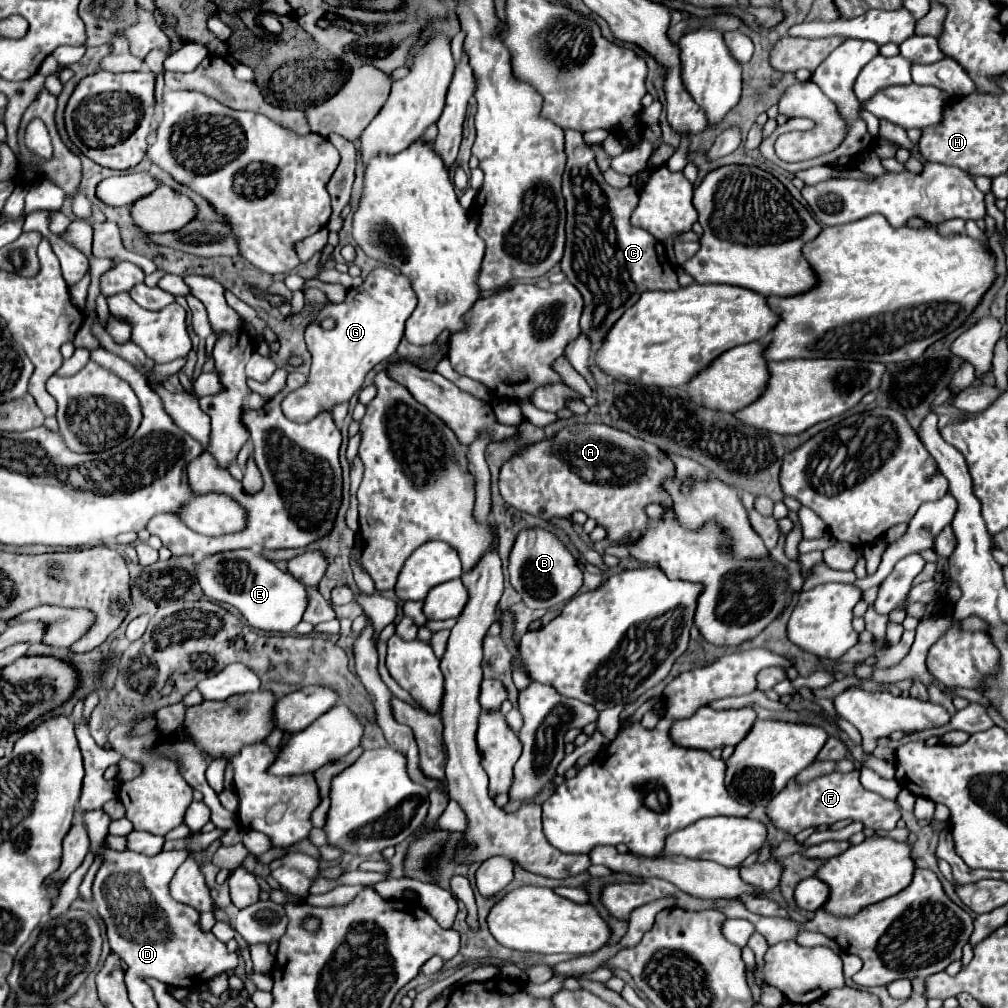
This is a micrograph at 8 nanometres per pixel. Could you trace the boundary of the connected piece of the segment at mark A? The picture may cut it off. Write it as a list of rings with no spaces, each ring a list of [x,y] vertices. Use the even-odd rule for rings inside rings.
[[[575,424],[563,428],[551,440],[543,440],[527,446],[519,454],[515,454],[509,462],[505,462],[499,474],[499,490],[503,500],[515,510],[537,514],[545,520],[551,520],[553,516],[567,518],[575,510],[583,510],[589,518],[595,518],[599,526],[607,528],[609,540],[623,542],[633,532],[641,532],[643,526],[647,526],[647,520],[643,520],[643,508],[647,504],[661,502],[663,506],[671,506],[671,502],[667,502],[667,498],[659,494],[659,478],[663,478],[663,474],[675,474],[675,466],[673,462],[669,462],[665,452],[659,450],[655,444],[643,442],[611,426]]]

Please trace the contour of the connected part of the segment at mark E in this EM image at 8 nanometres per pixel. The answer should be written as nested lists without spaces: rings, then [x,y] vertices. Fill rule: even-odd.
[[[229,550],[209,556],[197,562],[195,576],[207,598],[235,606],[259,630],[291,632],[307,608],[307,586],[253,550]]]

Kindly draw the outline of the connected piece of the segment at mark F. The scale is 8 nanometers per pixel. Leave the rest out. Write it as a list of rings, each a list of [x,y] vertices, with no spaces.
[[[853,770],[847,774],[831,772],[831,774],[825,774],[821,778],[805,782],[805,784],[799,784],[793,778],[791,782],[787,782],[787,786],[775,798],[771,798],[771,802],[765,808],[765,814],[775,828],[795,836],[805,828],[811,828],[811,826],[815,828],[821,824],[829,826],[837,820],[861,822],[863,826],[873,828],[873,830],[877,830],[877,828],[893,830],[897,820],[901,818],[901,808],[897,806],[897,802],[865,790],[859,782],[859,770]]]

